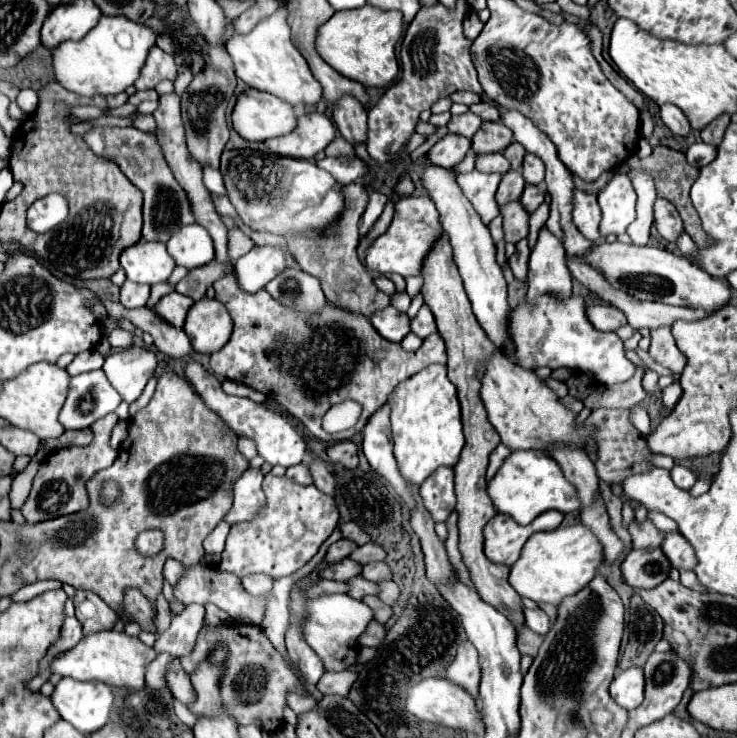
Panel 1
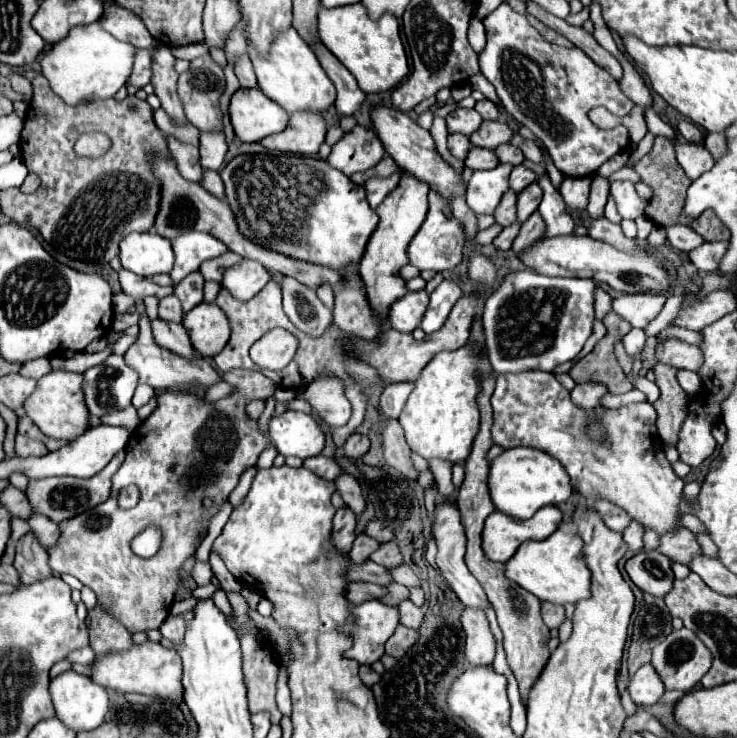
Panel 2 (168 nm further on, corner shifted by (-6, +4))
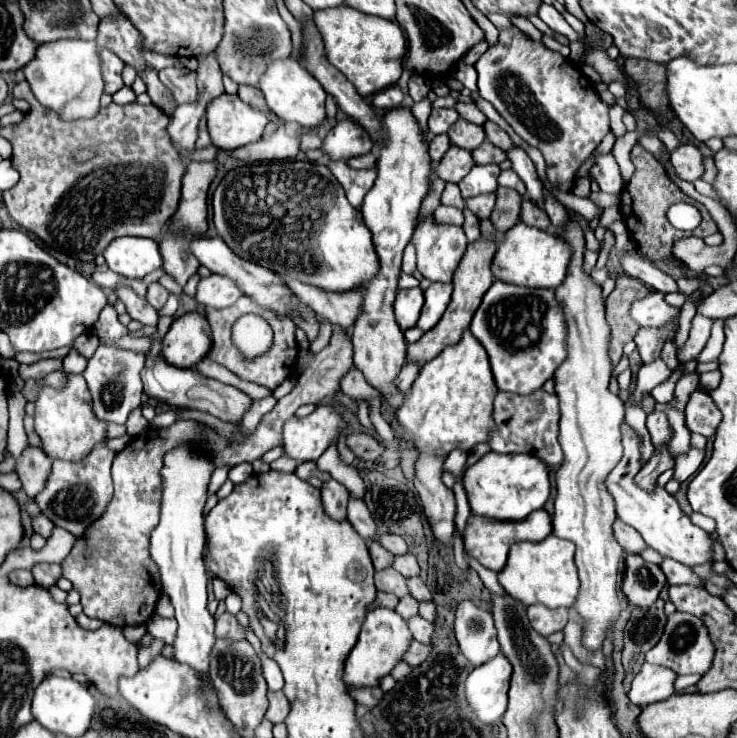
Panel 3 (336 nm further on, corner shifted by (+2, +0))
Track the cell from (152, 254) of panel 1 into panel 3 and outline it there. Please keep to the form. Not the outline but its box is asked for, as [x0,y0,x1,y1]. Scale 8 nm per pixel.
[103,237,163,279]

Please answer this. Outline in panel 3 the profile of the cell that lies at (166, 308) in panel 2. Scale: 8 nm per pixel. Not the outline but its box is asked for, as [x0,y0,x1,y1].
[147,283,169,309]

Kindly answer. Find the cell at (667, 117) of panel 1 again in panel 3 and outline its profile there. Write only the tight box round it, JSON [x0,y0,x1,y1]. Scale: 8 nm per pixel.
[671,145,705,183]

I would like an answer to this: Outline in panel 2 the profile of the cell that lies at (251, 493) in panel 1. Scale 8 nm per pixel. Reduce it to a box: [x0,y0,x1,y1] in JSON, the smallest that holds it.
[255,447,277,471]

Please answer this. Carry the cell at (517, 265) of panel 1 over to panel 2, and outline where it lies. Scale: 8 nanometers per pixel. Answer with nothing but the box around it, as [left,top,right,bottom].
[511,211,545,255]

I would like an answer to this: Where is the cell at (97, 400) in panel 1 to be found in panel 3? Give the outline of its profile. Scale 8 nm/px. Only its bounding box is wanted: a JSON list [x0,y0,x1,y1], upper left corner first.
[83,345,145,425]

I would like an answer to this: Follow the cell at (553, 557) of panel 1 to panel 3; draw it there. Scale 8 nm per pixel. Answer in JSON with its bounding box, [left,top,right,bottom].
[499,533,579,609]

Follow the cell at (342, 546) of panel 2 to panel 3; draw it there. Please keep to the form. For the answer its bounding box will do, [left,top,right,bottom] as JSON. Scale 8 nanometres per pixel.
[321,479,349,521]

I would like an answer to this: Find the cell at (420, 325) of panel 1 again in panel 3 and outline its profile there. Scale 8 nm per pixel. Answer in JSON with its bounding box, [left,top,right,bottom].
[417,283,451,331]

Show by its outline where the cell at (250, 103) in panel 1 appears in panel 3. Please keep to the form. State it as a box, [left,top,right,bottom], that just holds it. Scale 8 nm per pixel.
[207,95,269,151]

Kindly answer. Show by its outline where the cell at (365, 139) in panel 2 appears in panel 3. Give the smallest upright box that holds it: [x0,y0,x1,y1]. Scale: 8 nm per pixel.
[323,119,373,159]

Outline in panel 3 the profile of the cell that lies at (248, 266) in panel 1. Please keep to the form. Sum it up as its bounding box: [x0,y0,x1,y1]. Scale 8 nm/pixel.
[195,275,243,309]

